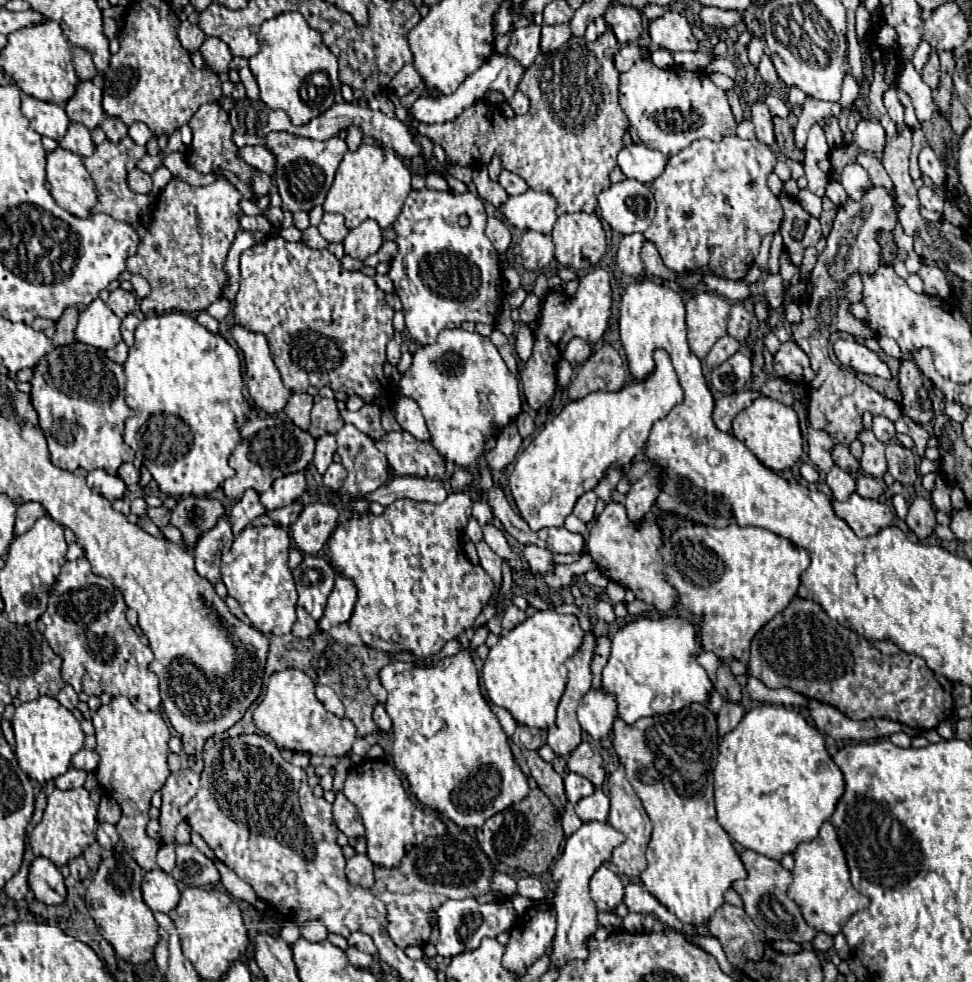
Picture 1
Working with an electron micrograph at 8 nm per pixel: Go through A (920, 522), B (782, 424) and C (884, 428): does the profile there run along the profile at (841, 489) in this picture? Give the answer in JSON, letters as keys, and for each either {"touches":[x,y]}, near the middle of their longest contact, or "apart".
{"A":"apart","B":"apart","C":"apart"}

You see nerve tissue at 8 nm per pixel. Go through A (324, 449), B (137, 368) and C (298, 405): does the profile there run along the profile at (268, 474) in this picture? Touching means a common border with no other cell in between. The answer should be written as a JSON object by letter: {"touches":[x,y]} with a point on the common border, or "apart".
{"A":{"touches":[314,450]},"B":{"touches":[232,451]},"C":{"touches":[295,424]}}

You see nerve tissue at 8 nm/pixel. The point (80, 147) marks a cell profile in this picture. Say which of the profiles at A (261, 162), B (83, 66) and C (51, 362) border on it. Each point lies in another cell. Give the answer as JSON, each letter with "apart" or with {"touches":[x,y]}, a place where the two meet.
{"A":"apart","B":"apart","C":"apart"}

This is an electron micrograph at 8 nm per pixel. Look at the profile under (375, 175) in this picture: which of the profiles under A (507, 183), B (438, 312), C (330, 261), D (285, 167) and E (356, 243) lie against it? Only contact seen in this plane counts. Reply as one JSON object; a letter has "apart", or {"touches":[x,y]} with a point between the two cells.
{"A":"apart","B":{"touches":[402,207]},"C":"apart","D":{"touches":[334,177]},"E":{"touches":[369,218]}}

